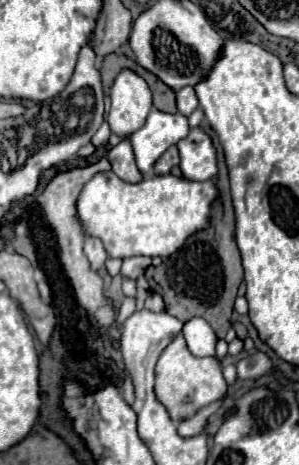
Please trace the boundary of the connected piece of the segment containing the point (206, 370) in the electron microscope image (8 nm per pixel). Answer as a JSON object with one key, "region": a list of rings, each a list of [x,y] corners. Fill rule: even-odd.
{"region":[[[177,336],[161,354],[155,368],[155,396],[167,408],[169,418],[173,422],[189,420],[203,406],[215,402],[217,398],[225,398],[227,384],[217,358],[197,358],[187,350],[185,338]]]}

